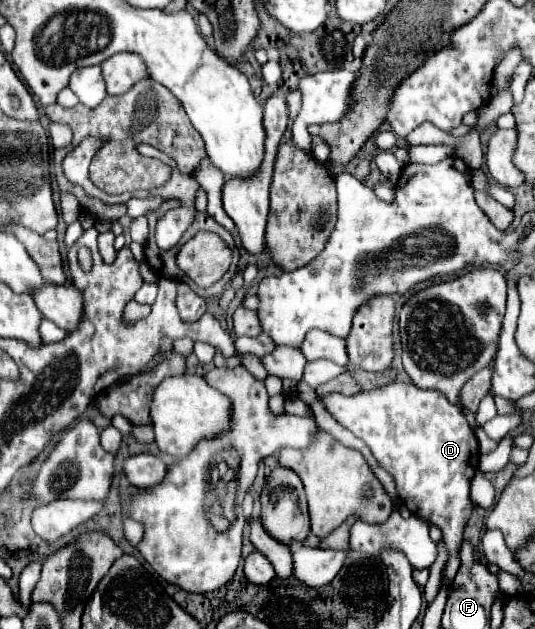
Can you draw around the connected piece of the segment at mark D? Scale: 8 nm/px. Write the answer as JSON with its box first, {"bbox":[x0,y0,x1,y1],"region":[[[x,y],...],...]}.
{"bbox":[320,382,478,582],"region":[[[392,382],[384,388],[360,392],[356,396],[330,392],[328,396],[320,396],[320,402],[338,424],[342,424],[346,430],[350,430],[354,436],[366,442],[378,464],[394,476],[400,500],[408,506],[408,510],[444,532],[444,544],[448,550],[444,582],[452,582],[460,564],[458,552],[462,544],[464,526],[474,510],[474,504],[470,500],[470,482],[478,468],[478,440],[462,410],[456,404],[450,404],[446,396],[442,396],[442,392],[438,390],[420,390],[418,386],[404,382]]]}

